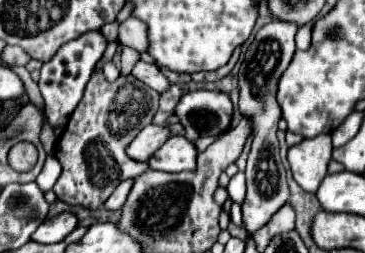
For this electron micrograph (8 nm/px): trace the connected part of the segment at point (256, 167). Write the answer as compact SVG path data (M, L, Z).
M273 20L265 24L255 40L249 44L245 52L245 60L239 68L239 110L249 122L253 122L253 144L247 158L247 196L243 202L243 228L253 234L269 218L289 200L289 186L285 178L285 168L279 156L279 140L277 140L277 122L281 120L281 108L277 106L277 82L285 68L289 66L295 52L295 22Z

